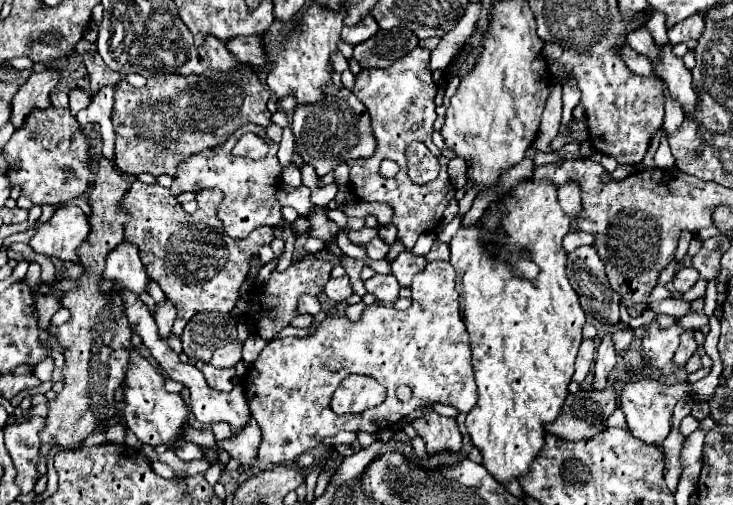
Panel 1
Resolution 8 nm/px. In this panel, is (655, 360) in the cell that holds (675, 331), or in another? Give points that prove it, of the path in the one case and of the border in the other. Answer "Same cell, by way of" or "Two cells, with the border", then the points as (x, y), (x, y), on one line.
Same cell, by way of (659, 344)

